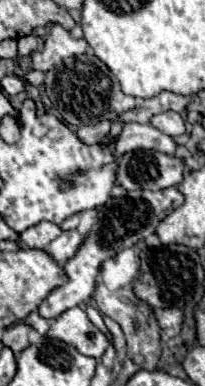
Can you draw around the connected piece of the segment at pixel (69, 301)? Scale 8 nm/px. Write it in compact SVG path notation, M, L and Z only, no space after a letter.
M165 188L165 190L135 190L135 192L127 192L123 198L113 198L113 206L111 200L109 204L105 204L97 216L97 222L91 226L91 230L87 232L85 240L81 242L77 254L65 262L63 270L67 274L67 282L59 288L55 288L39 306L39 314L45 318L57 318L61 312L79 306L83 302L87 302L95 290L95 280L97 280L97 272L99 266L115 256L115 252L125 250L129 246L135 246L137 242L141 242L143 238L147 238L149 234L153 234L155 226L175 208L179 208L183 204L183 196L177 188Z

